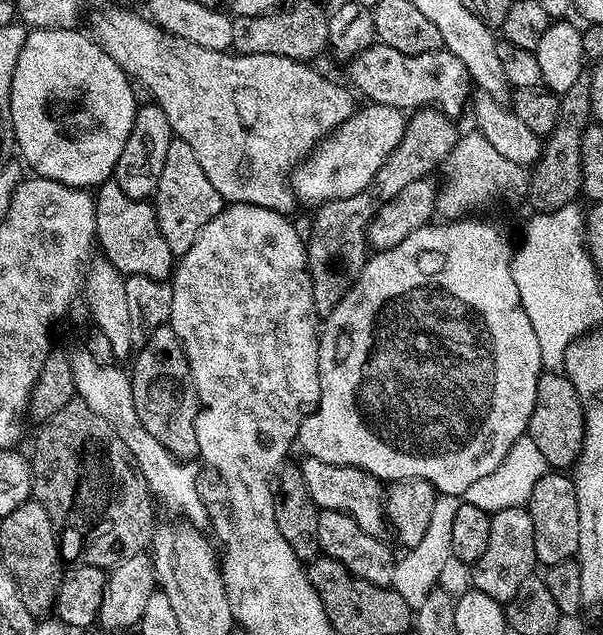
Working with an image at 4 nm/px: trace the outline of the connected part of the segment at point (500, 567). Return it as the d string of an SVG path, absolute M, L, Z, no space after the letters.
M509 507L493 512L490 517L488 533L488 549L472 565L474 571L473 590L488 593L500 604L506 604L516 597L516 589L524 585L524 581L535 574L534 567L538 563L532 517L526 507Z

